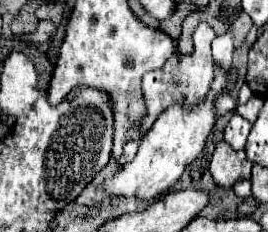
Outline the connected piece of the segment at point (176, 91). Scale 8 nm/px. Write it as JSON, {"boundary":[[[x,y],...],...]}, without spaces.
{"boundary":[[[200,22],[194,31],[194,53],[190,55],[174,55],[170,61],[164,63],[162,69],[150,71],[144,75],[142,79],[142,95],[144,95],[144,103],[146,103],[146,119],[142,119],[140,127],[138,127],[138,137],[130,139],[124,145],[124,153],[120,157],[120,165],[128,163],[134,159],[138,147],[140,147],[140,139],[144,139],[144,135],[148,133],[148,129],[152,127],[152,123],[158,119],[158,115],[162,111],[166,111],[168,105],[176,105],[176,103],[184,103],[184,107],[190,107],[192,101],[200,103],[200,99],[204,95],[208,95],[208,87],[212,87],[212,79],[214,79],[214,63],[212,63],[212,41],[216,39],[214,29],[205,22]]]}

